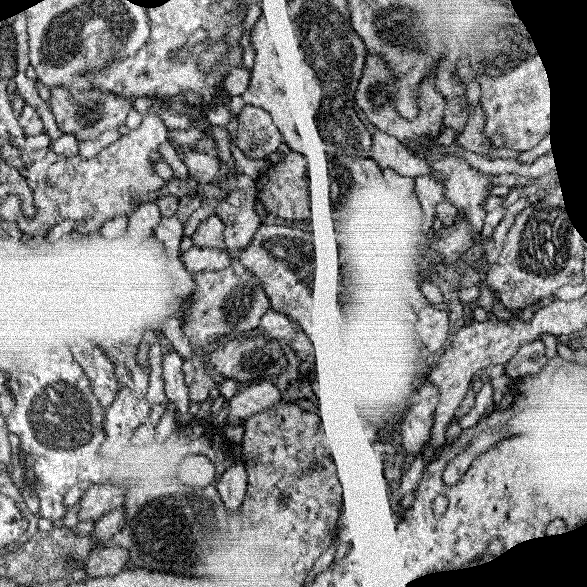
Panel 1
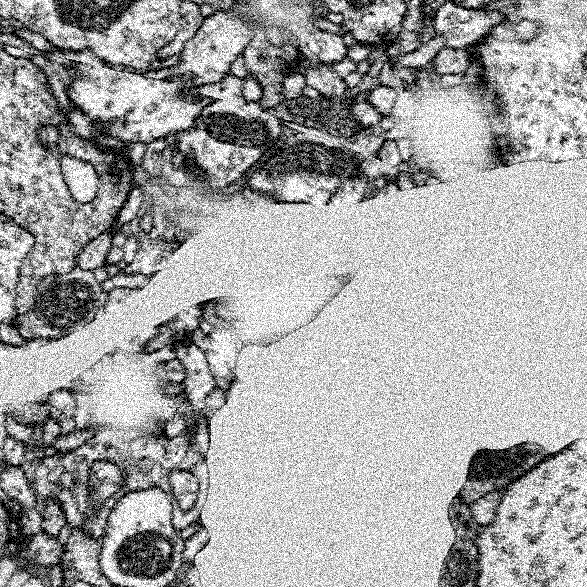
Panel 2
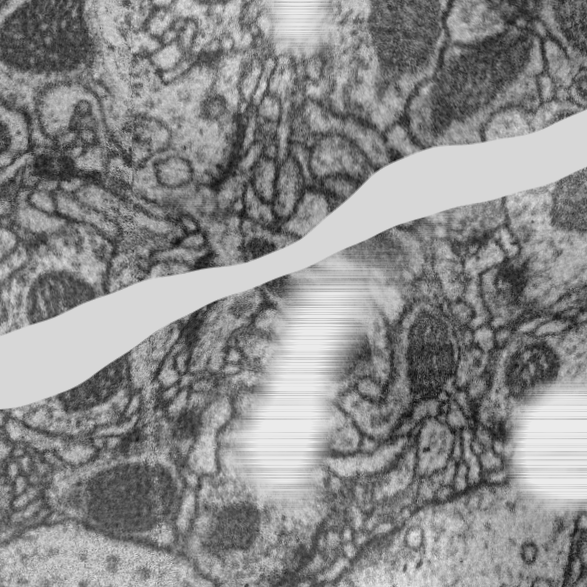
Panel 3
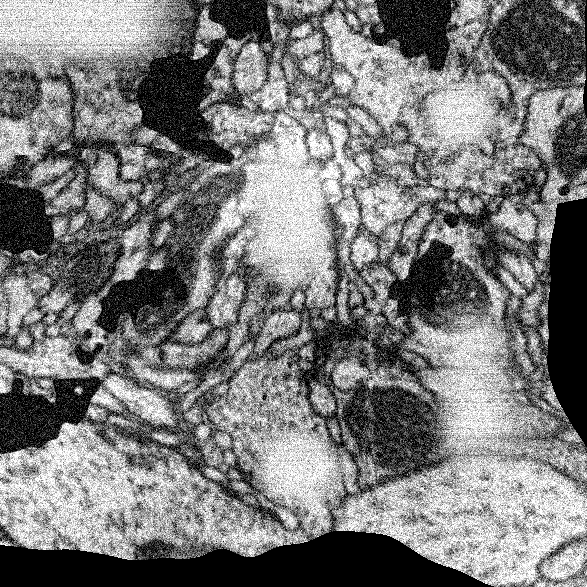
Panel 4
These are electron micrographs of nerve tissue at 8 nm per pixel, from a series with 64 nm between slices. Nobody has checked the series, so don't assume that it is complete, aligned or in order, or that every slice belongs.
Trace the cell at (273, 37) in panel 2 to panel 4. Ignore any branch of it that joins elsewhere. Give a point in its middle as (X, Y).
(59, 224)

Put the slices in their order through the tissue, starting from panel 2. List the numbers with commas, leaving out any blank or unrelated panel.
2, 1, 4, 3

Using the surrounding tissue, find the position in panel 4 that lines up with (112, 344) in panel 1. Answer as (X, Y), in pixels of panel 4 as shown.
(390, 234)

